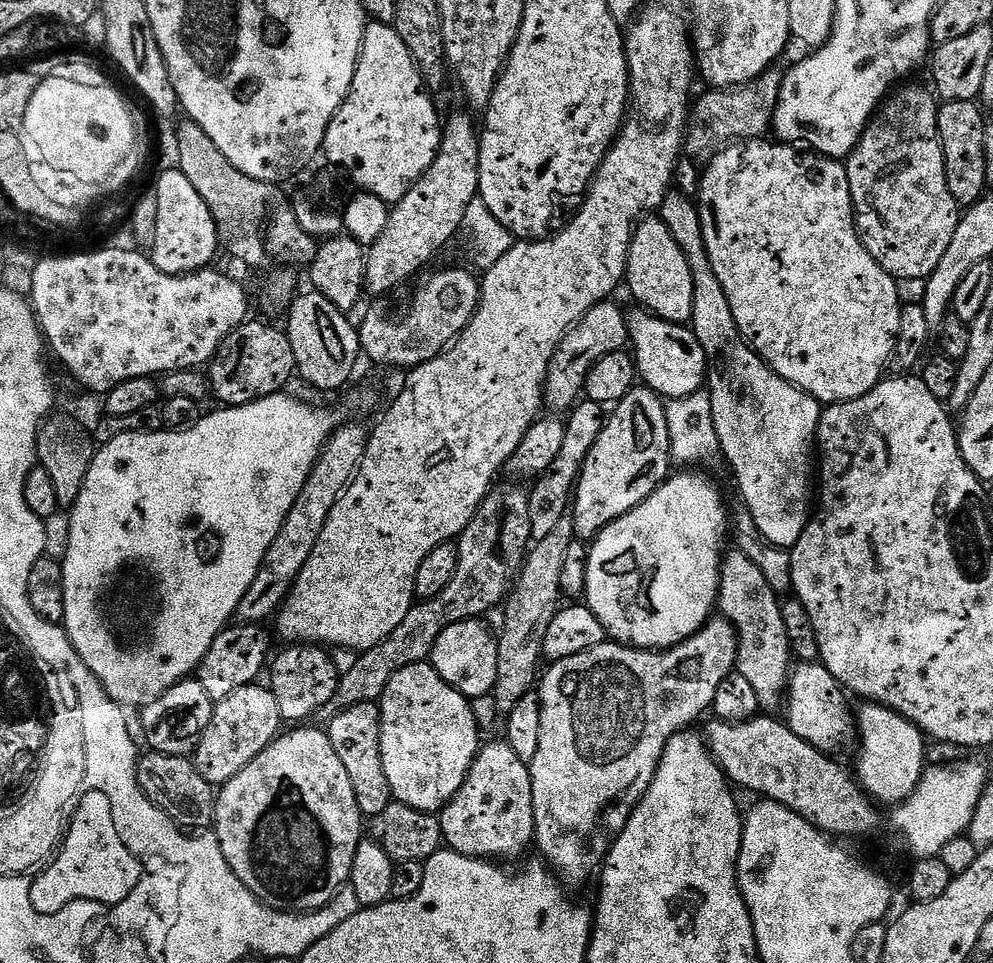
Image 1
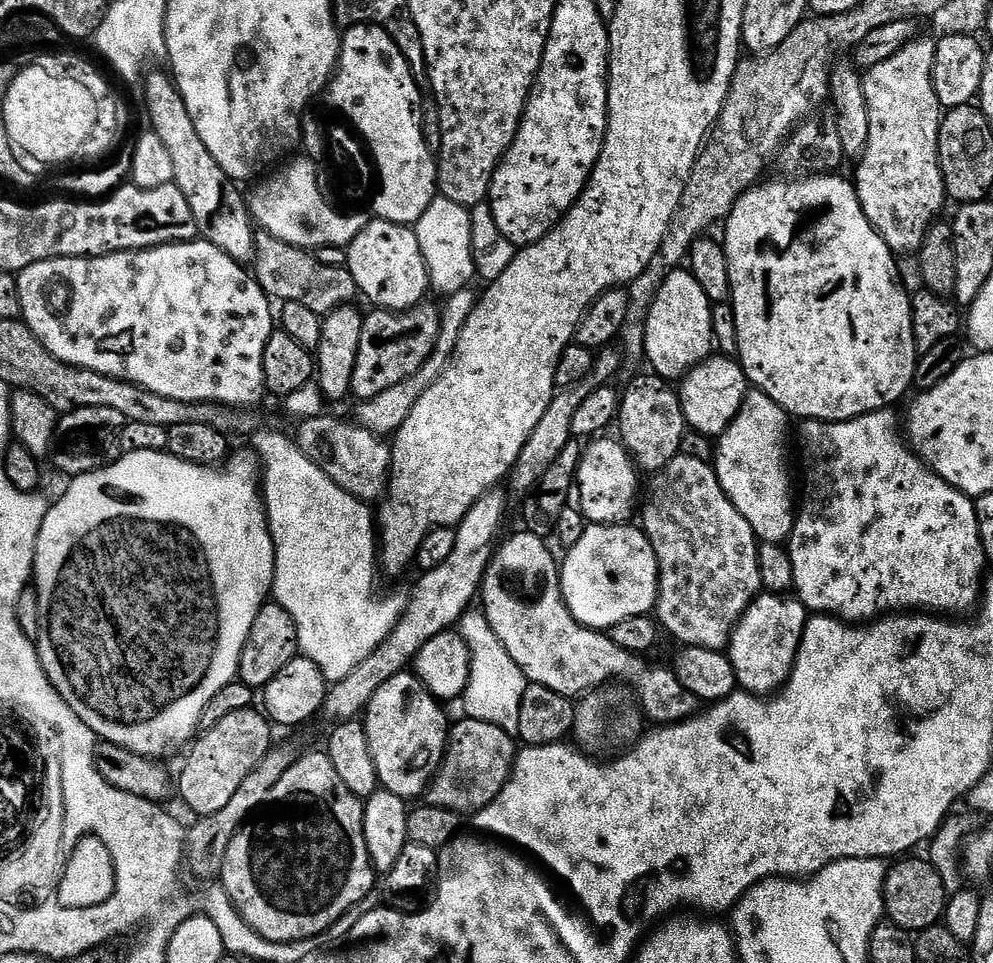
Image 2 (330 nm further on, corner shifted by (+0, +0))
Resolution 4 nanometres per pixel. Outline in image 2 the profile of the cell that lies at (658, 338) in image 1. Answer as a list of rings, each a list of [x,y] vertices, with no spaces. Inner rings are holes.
[[[713,354],[684,377],[678,388],[680,405],[684,411],[685,425],[701,436],[719,438],[734,422],[744,400],[748,397],[750,385],[744,369],[735,359],[724,354]]]

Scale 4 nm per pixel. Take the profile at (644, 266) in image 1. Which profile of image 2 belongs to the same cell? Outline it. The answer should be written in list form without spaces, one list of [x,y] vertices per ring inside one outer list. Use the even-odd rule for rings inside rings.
[[[688,270],[669,272],[662,290],[654,298],[644,324],[644,354],[651,371],[661,380],[683,381],[684,377],[714,352],[712,339],[712,310],[714,304]]]

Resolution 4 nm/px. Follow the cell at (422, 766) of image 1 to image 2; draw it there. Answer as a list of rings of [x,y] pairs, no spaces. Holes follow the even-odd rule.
[[[405,670],[378,686],[378,694],[368,703],[362,723],[383,791],[398,794],[405,802],[423,797],[448,747],[450,722],[444,717],[441,701],[418,677]]]

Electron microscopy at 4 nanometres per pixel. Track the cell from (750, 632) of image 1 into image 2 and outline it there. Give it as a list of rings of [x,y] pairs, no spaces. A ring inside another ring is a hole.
[[[678,455],[651,477],[652,485],[648,488],[648,497],[643,497],[642,512],[644,508],[644,521],[642,527],[644,533],[648,535],[648,541],[654,546],[654,554],[658,558],[660,567],[660,592],[656,596],[655,615],[659,623],[673,636],[679,643],[684,646],[694,648],[714,648],[724,650],[728,647],[728,639],[732,636],[732,630],[740,623],[740,617],[743,616],[745,609],[756,599],[761,591],[760,571],[758,570],[758,541],[750,522],[742,518],[742,514],[732,505],[730,498],[722,490],[720,479],[716,477],[716,469],[707,460],[699,460],[693,456]]]

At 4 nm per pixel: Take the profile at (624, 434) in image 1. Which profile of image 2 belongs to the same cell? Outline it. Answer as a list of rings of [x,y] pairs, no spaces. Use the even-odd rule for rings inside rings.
[[[655,374],[647,375],[637,375],[637,380],[628,389],[623,389],[618,436],[633,461],[643,471],[645,468],[648,474],[655,474],[665,468],[673,458],[681,455],[680,443],[684,441],[686,425],[677,389],[669,381],[661,380]]]

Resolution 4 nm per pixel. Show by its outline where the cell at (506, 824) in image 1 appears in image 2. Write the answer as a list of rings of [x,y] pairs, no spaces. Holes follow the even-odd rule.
[[[457,720],[448,733],[448,747],[436,775],[432,777],[423,803],[449,808],[461,814],[475,814],[484,808],[506,786],[512,777],[518,744],[498,726],[481,720]]]

